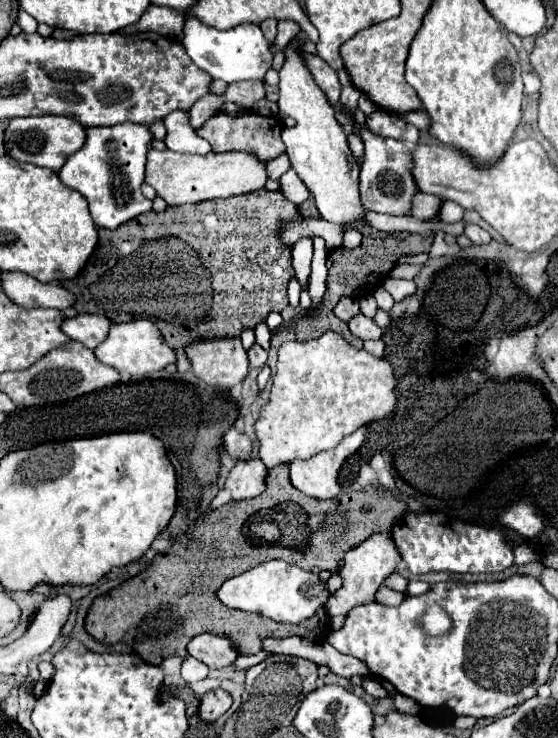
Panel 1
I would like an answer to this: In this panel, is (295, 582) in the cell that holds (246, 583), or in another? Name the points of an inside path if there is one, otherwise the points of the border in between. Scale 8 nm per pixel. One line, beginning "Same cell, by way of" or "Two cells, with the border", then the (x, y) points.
Same cell, by way of (269, 586)

